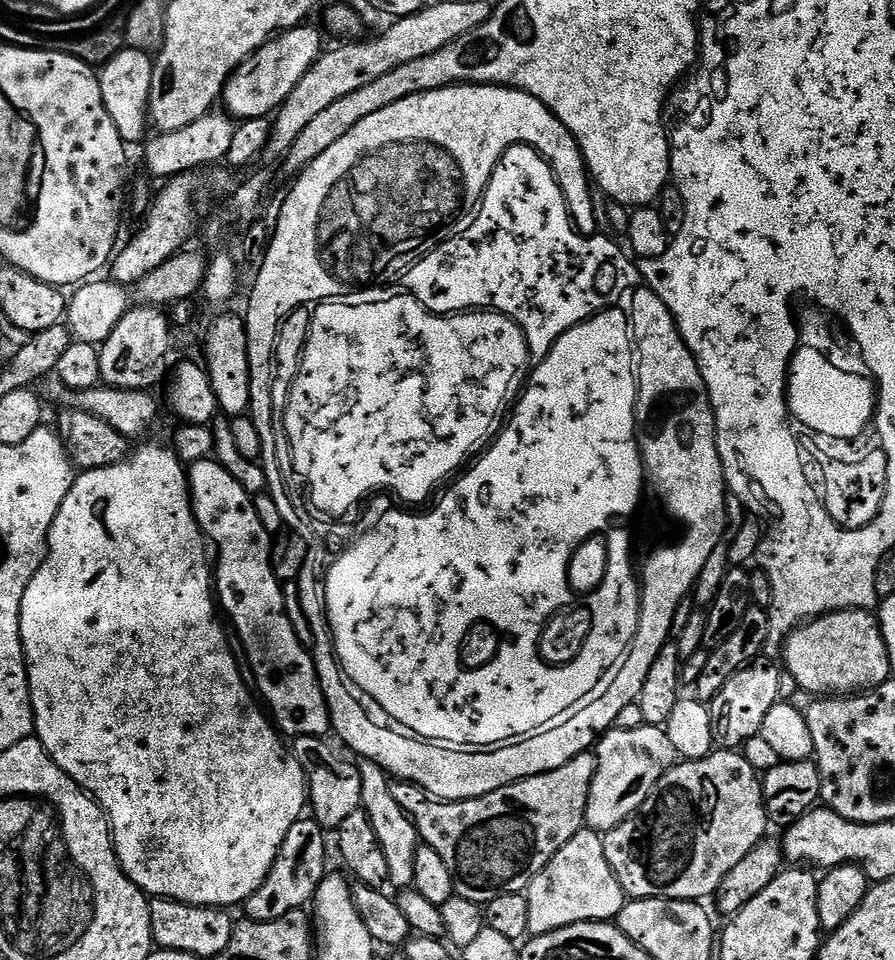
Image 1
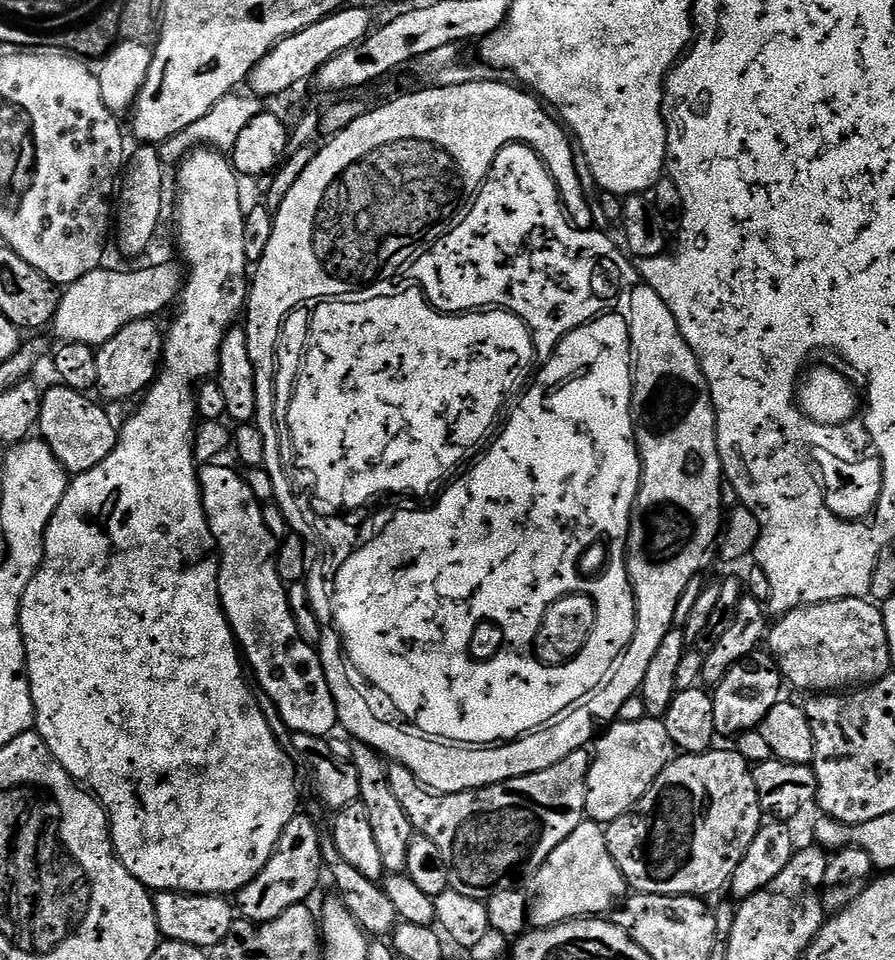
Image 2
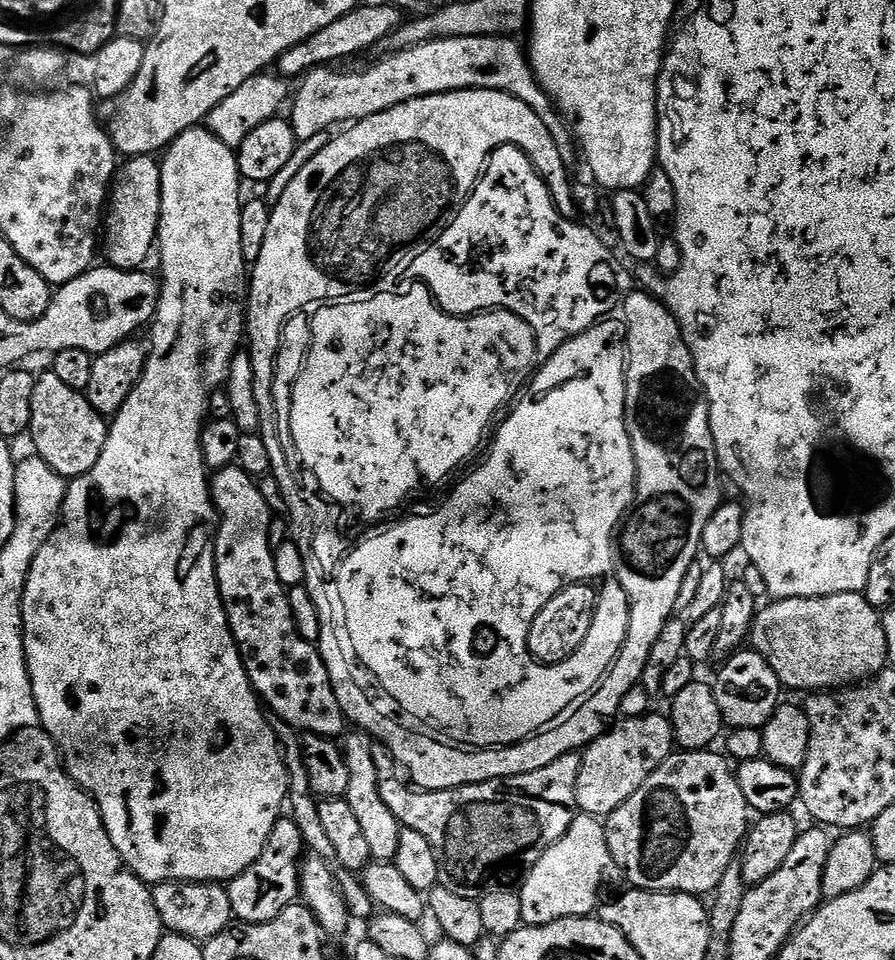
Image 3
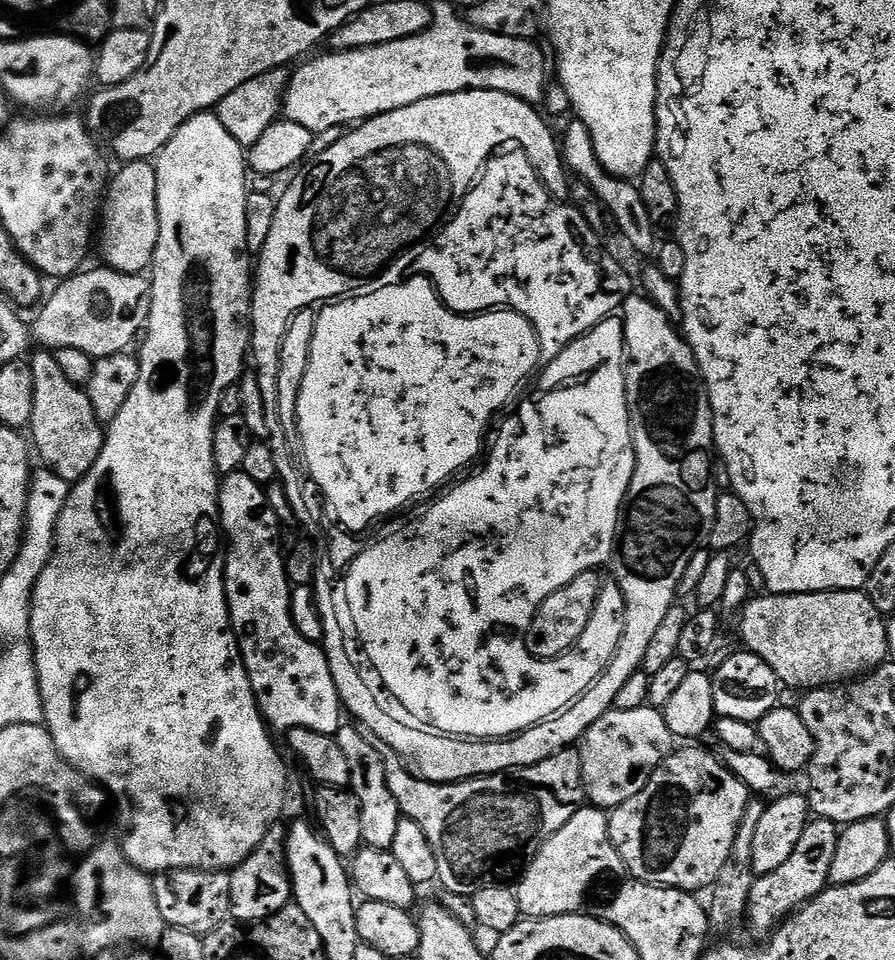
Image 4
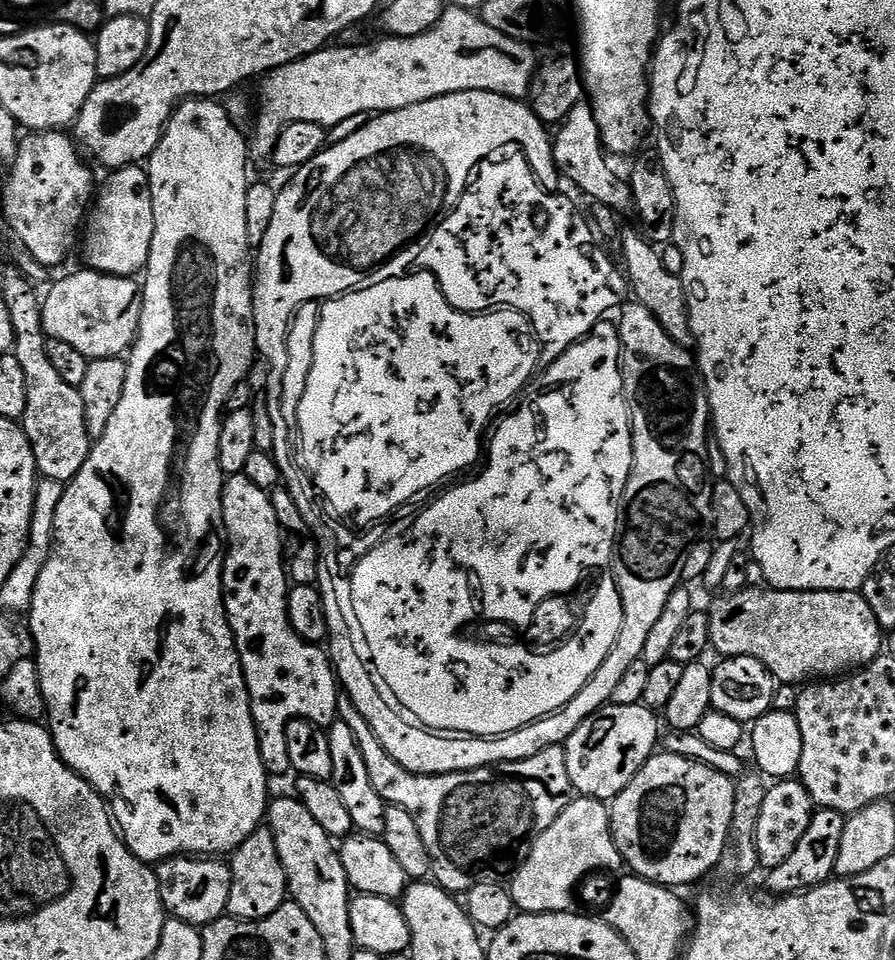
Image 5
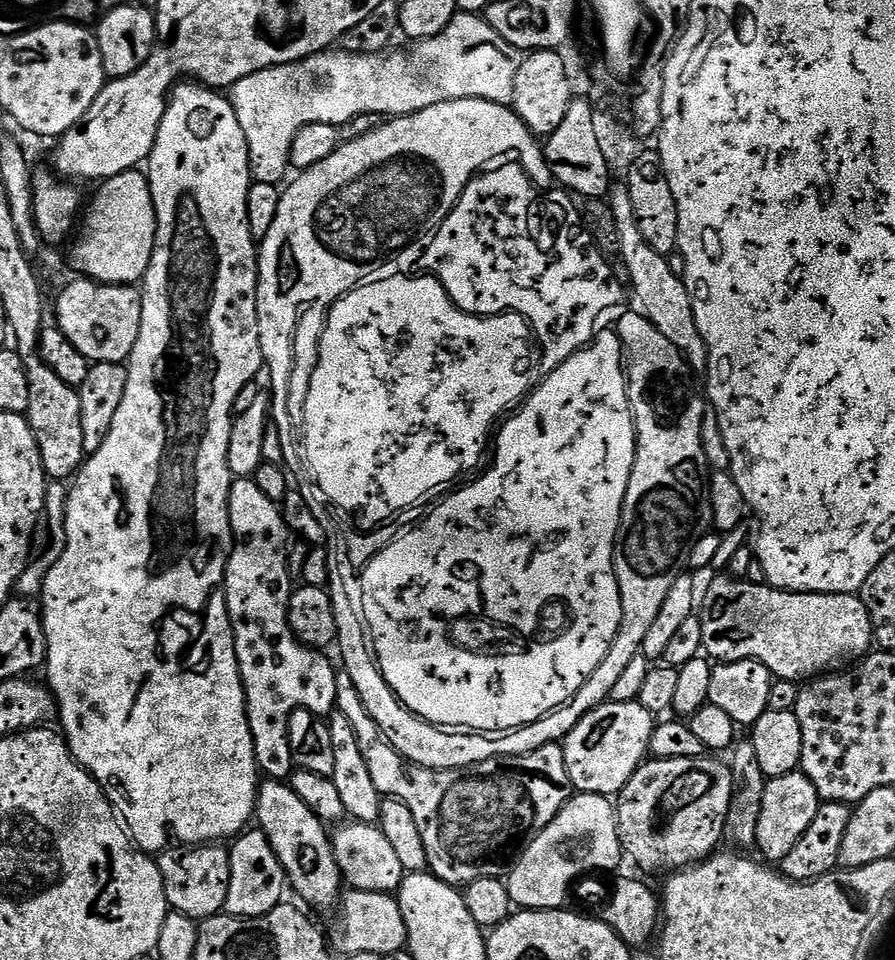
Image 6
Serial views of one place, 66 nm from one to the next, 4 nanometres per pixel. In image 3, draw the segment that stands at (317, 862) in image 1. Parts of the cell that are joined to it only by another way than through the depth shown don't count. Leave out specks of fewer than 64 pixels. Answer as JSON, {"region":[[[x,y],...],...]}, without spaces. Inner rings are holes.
{"region":[[[282,818],[274,826],[258,862],[238,874],[238,878],[227,881],[233,917],[246,924],[261,924],[278,918],[286,906],[297,903],[301,895],[300,874],[305,856],[306,845],[299,826],[292,818]]]}

